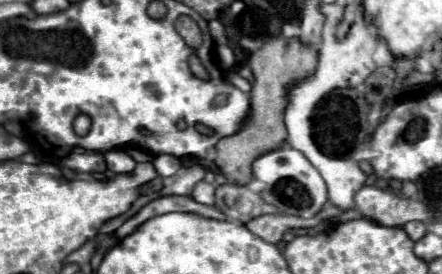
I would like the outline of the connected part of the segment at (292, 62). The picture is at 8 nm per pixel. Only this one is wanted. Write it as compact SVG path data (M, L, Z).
M278 35L268 39L262 49L252 53L248 63L254 73L254 85L250 91L250 115L236 135L220 139L216 145L216 153L220 153L220 157L216 155L216 165L236 185L248 185L252 181L252 163L260 155L284 145L288 137L284 127L288 93L294 83L316 71L318 53L312 47L304 47L298 39L286 39L284 35Z

